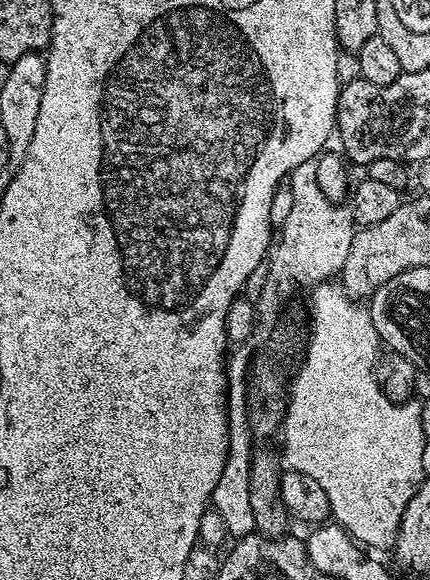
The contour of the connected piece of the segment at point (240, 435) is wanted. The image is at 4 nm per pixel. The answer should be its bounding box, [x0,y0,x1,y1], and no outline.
[210,344,256,540]

